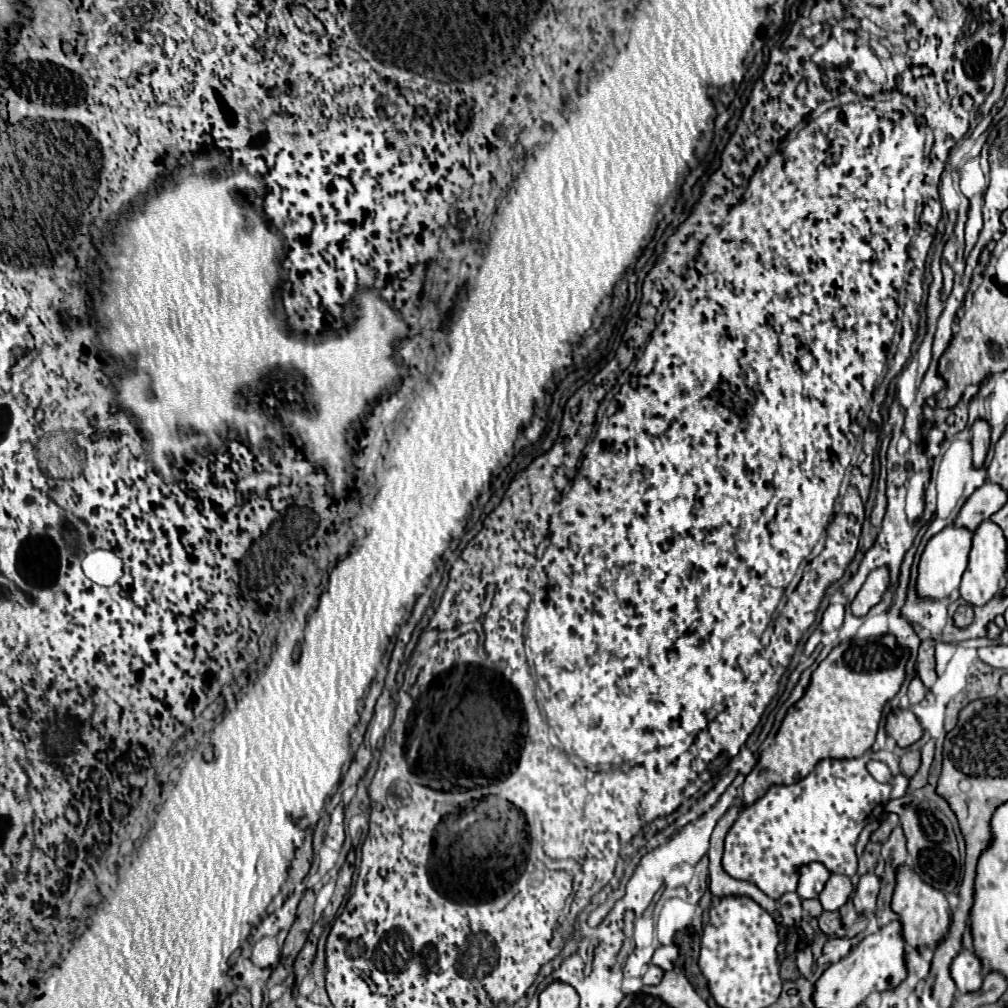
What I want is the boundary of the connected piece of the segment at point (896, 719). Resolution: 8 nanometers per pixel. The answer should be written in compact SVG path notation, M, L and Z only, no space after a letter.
M898 709L892 715L888 715L886 733L898 743L898 747L910 747L922 737L924 729L912 711Z

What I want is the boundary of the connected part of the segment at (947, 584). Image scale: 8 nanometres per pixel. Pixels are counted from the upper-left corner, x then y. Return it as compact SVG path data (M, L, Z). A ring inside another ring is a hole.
M944 527L938 535L934 535L920 559L920 567L918 567L918 595L920 597L932 597L932 599L948 599L952 591L958 589L962 573L966 571L966 561L970 555L970 545L972 545L972 531L970 529L962 529L962 527Z

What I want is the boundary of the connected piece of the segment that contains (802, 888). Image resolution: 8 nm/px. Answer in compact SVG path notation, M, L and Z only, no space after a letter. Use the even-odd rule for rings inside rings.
M810 863L800 869L800 881L798 881L797 894L804 899L818 898L820 891L824 889L826 881L830 877L830 871L822 863Z

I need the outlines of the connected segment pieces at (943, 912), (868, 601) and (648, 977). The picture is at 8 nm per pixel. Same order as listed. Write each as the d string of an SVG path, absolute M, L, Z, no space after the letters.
M906 865L898 869L898 885L892 897L892 911L900 915L902 921L902 937L914 949L936 949L942 937L946 937L952 921L952 909L942 891L926 885L914 871Z
M882 565L868 575L864 587L858 591L856 599L852 601L852 613L856 617L864 617L874 605L882 601L888 587L890 587L890 569Z
M650 965L648 971L646 971L646 975L642 977L642 981L646 985L658 985L662 981L662 977L664 977L664 971L660 967L656 967L656 965Z

